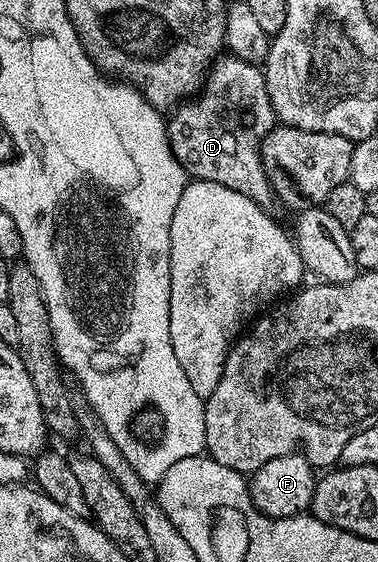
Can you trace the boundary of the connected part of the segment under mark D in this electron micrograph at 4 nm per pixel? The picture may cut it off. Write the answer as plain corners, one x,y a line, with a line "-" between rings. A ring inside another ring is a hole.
233,55
219,56
211,65
200,92
181,102
170,115
166,121
170,149
187,175
195,181
220,183
232,191
240,191
240,195
251,197
258,205
269,206
272,190
270,180
266,178
266,168
262,165
262,143
275,129
276,118
268,99
266,74
259,66

